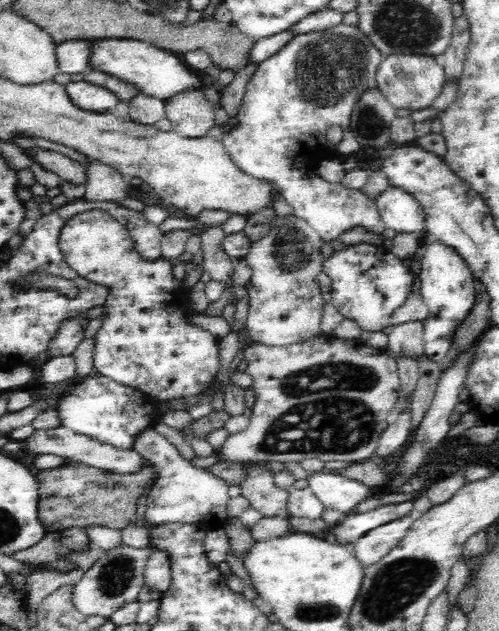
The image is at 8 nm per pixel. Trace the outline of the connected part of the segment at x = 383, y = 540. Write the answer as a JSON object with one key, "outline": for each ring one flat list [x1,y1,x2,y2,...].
{"outline":[[406,514,394,522,387,522,378,528,369,530,362,538,359,538,352,547,355,557,365,567,374,564,386,556,412,526,414,514]]}

